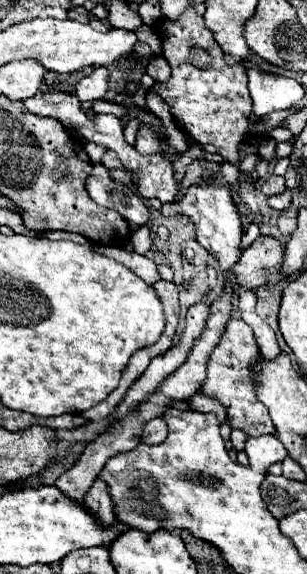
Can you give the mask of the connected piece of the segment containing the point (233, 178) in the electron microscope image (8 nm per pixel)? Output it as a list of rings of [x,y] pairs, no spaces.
[[[224,163],[224,165],[220,165],[220,173],[222,173],[224,181],[230,185],[230,189],[238,189],[238,175],[240,175],[238,165]]]

